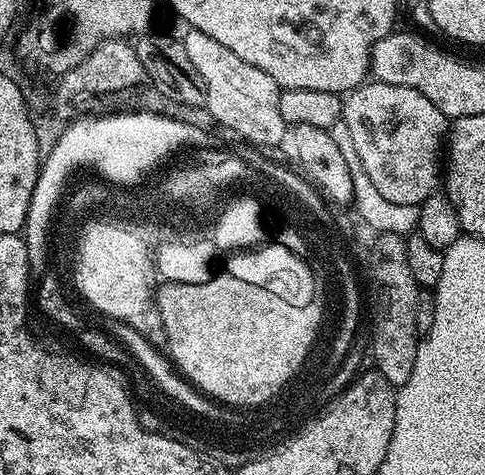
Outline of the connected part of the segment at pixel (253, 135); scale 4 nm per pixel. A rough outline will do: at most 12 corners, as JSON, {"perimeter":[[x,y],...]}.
{"perimeter":[[193,29],[181,36],[204,111],[239,140],[278,147],[282,91]]}

